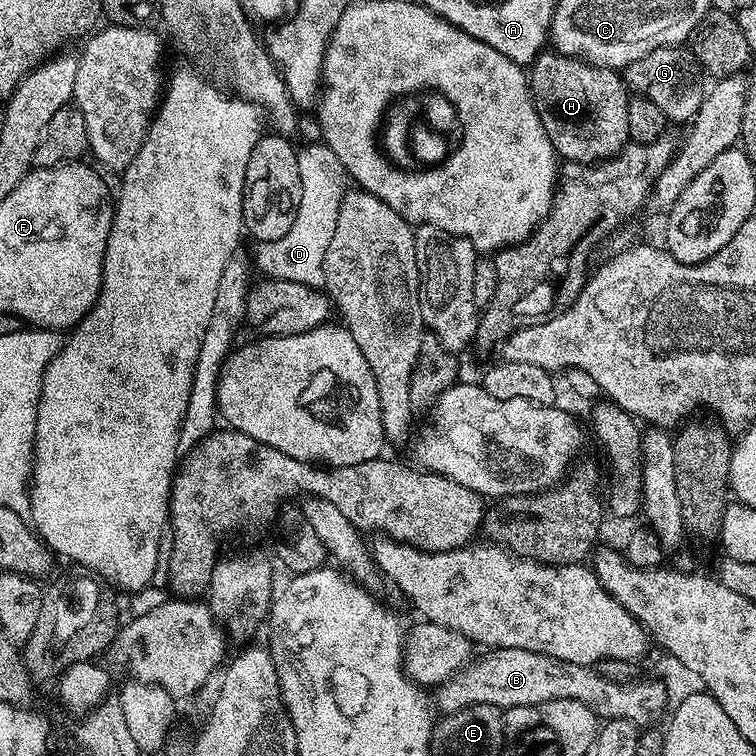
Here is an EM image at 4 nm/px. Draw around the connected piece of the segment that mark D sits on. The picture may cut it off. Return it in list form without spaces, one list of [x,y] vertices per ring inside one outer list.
[[[323,142],[308,144],[299,149],[298,174],[301,176],[301,198],[293,225],[277,241],[262,241],[255,245],[255,267],[273,280],[302,282],[308,288],[324,288],[322,262],[326,262],[326,250],[330,238],[334,238],[334,226],[338,226],[338,210],[346,191],[345,173],[337,164],[334,154]]]

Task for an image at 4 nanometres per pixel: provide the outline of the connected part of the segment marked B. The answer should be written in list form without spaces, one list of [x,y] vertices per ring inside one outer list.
[[[493,648],[483,654],[485,656],[477,655],[462,671],[455,672],[444,684],[435,689],[434,704],[441,713],[457,712],[466,706],[474,706],[475,704],[489,704],[495,708],[507,710],[530,704],[548,706],[553,701],[560,699],[576,699],[582,701],[590,710],[595,712],[601,721],[628,719],[637,726],[652,726],[657,723],[656,719],[663,714],[664,707],[666,707],[666,712],[670,704],[667,690],[656,678],[650,678],[650,680],[639,678],[632,683],[619,684],[604,677],[595,667],[566,662],[541,652],[518,650],[517,648]]]

